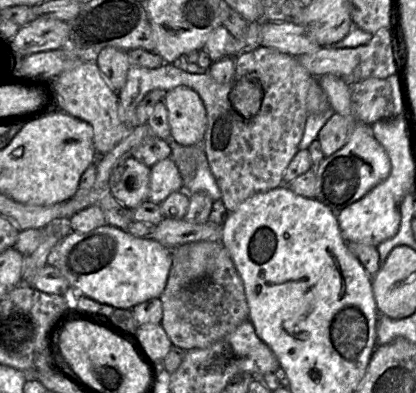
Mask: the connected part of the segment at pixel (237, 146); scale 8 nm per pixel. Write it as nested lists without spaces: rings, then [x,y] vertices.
[[[260,46],[255,50],[243,52],[237,57],[235,57],[235,73],[232,79],[228,83],[224,83],[224,84],[217,83],[208,74],[208,72],[205,72],[203,74],[190,74],[174,66],[172,63],[164,63],[162,66],[158,68],[153,68],[153,69],[131,65],[128,70],[125,85],[117,93],[118,114],[122,123],[124,124],[124,121],[127,121],[127,124],[129,126],[131,112],[136,112],[136,108],[138,104],[149,92],[156,90],[156,89],[163,89],[166,92],[168,92],[178,86],[186,86],[186,87],[193,89],[199,94],[199,96],[201,97],[204,103],[204,106],[206,109],[206,115],[207,115],[207,128],[206,128],[206,133],[204,135],[204,139],[202,142],[202,147],[207,157],[210,169],[220,189],[220,192],[222,195],[221,199],[226,209],[229,212],[235,211],[242,202],[244,202],[245,200],[247,200],[248,198],[250,198],[256,193],[268,191],[270,189],[277,188],[279,186],[284,185],[284,182],[283,182],[284,172],[286,171],[289,163],[291,162],[291,160],[293,159],[297,151],[299,151],[298,146],[303,137],[308,115],[312,113],[319,113],[319,112],[325,111],[330,107],[327,96],[324,90],[321,88],[318,78],[311,76],[310,73],[300,64],[297,57],[286,54],[286,53],[282,53],[274,48]]]

